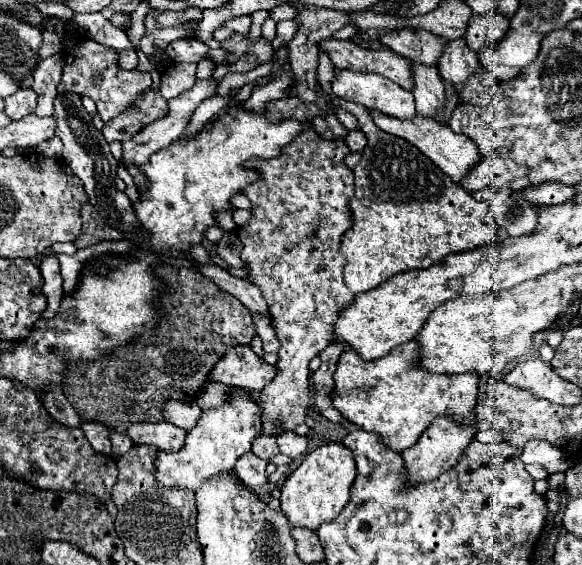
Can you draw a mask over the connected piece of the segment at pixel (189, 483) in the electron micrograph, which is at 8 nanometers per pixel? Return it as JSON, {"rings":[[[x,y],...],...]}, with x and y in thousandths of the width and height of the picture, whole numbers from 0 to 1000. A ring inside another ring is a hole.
{"rings":[[[402,694],[395,715],[381,722],[351,726],[340,750],[323,765],[313,796],[302,804],[275,800],[268,811],[268,850],[282,860],[320,864],[340,871],[347,857],[364,850],[375,835],[402,835],[405,814],[433,796],[433,779],[443,775],[450,765],[450,740],[447,722],[436,704],[423,701],[419,694]]]}

